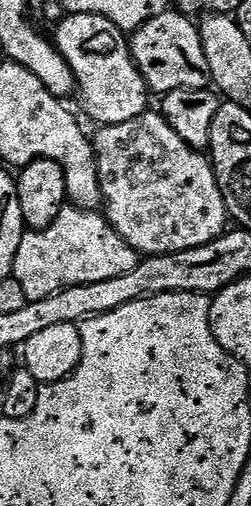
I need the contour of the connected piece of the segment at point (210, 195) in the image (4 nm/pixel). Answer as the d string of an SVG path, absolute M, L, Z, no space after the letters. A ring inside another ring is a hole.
M146 109L131 121L100 128L91 142L97 152L97 176L101 186L103 214L113 228L131 245L138 256L170 255L195 249L215 241L227 230L229 210L225 207L217 175L208 154L189 147L157 109Z

